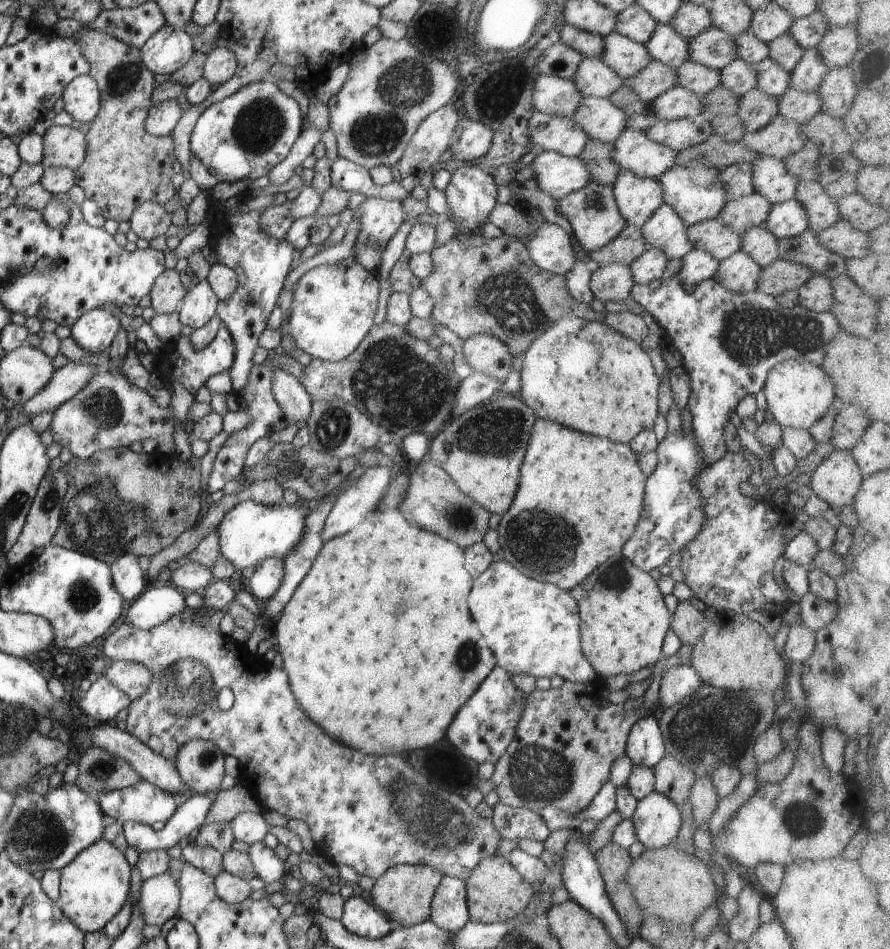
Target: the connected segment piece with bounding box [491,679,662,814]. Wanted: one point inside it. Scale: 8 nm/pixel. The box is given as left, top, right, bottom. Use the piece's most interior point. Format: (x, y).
(567, 739)

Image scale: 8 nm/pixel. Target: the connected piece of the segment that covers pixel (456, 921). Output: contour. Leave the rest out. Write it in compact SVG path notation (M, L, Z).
M448 876L442 878L431 903L429 920L442 930L454 932L469 922L464 881Z

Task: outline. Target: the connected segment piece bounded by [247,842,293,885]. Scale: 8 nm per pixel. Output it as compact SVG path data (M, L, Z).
M264 842L250 845L247 854L252 860L254 872L266 885L281 880L288 871L293 871L289 863L281 860Z

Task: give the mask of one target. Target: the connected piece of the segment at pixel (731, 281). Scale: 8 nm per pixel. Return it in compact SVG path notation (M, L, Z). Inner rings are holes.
M738 250L729 258L720 261L713 280L717 280L724 288L732 292L744 292L750 296L758 288L762 270L762 266L752 256Z

